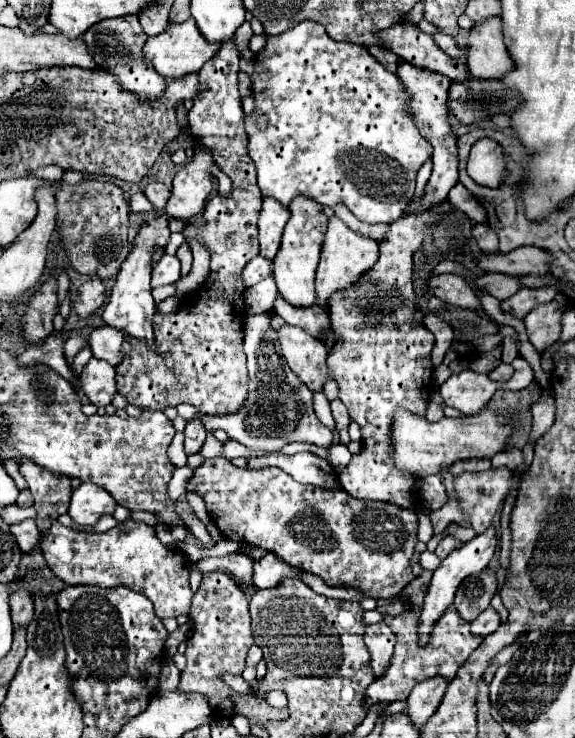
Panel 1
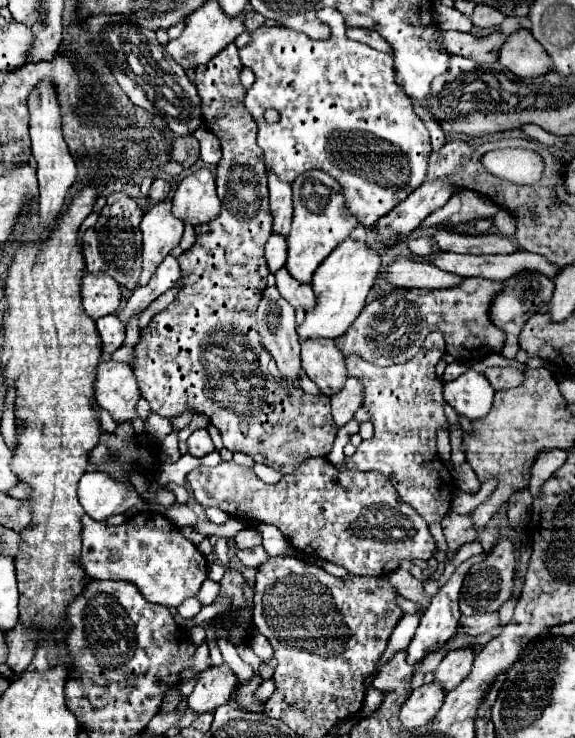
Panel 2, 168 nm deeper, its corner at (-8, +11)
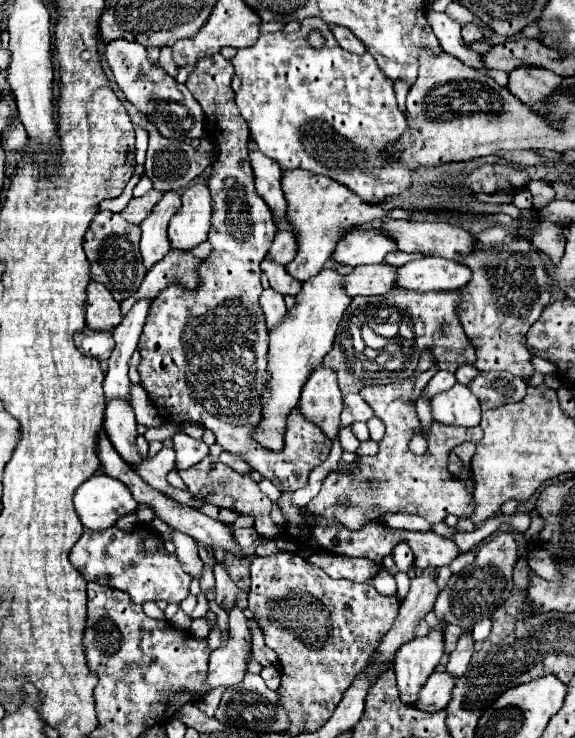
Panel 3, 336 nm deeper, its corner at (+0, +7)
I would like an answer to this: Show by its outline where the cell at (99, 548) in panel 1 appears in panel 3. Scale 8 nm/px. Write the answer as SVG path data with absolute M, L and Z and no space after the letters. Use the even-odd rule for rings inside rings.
M112 526L102 532L84 530L82 538L70 552L70 562L86 578L86 582L104 584L130 594L134 604L148 600L166 600L180 604L190 594L192 578L184 574L176 556L168 556L164 544L148 526L136 526L134 532L122 532Z

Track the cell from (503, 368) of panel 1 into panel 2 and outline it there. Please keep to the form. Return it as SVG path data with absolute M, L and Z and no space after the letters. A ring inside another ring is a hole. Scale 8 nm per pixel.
M506 366L506 368L486 368L484 370L484 376L490 380L490 384L494 386L494 390L514 388L524 378L522 370L518 370L514 366Z

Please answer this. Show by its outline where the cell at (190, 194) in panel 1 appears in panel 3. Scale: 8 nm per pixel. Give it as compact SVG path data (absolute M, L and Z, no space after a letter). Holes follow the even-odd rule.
M194 184L182 194L182 208L172 216L168 226L168 238L172 250L190 252L198 244L202 244L208 238L208 228L212 226L212 198L206 184Z

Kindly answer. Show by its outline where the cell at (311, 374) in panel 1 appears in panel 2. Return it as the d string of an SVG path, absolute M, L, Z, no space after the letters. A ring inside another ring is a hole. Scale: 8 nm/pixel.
M300 338L302 346L302 368L310 380L326 394L336 394L346 380L346 366L344 354L334 346L330 338L316 338L304 340Z

